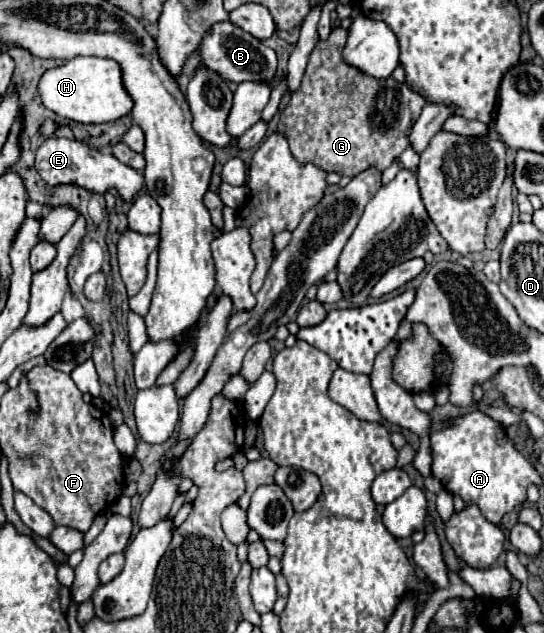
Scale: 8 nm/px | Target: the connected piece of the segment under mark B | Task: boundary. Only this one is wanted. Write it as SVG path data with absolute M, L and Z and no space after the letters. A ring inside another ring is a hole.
M220 21L212 25L212 29L204 35L204 41L200 41L198 53L200 53L200 63L204 67L212 69L214 73L220 73L220 77L232 83L242 83L242 81L272 83L276 75L276 63L278 63L276 53L256 37L246 33L244 29L240 29L238 25L232 25L230 21Z

